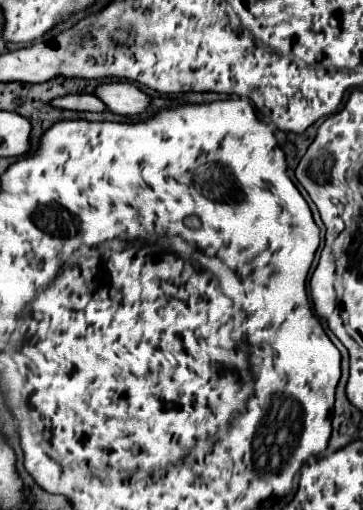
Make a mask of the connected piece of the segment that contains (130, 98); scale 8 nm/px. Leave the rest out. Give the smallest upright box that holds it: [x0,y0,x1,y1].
[93,83,149,115]

